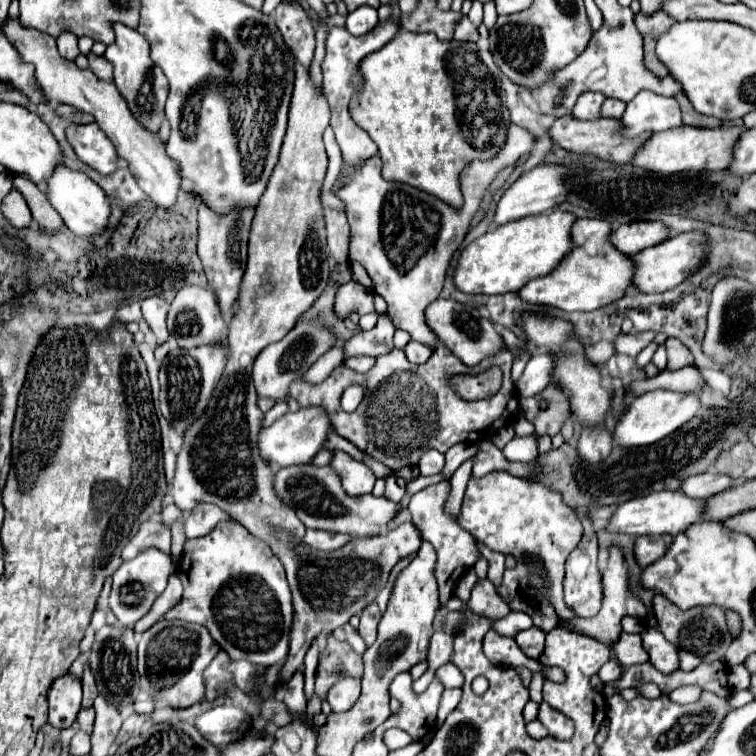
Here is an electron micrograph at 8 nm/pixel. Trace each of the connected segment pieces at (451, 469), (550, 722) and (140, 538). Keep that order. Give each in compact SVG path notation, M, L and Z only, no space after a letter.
M456 444L446 452L446 464L444 464L444 480L448 482L450 476L456 472L456 468L474 456L476 444Z
M546 702L540 704L538 710L538 720L548 728L548 732L560 740L566 740L572 736L574 732L574 724L572 720L568 720L564 714L558 714L556 710L552 710Z
M146 520L138 534L124 546L120 558L122 562L126 560L132 560L134 556L138 556L144 548L158 548L162 552L170 552L170 528L164 528L164 524L160 524L158 520Z

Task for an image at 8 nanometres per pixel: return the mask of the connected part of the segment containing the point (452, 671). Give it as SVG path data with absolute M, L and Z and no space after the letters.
M450 662L440 666L434 676L442 682L444 688L460 688L462 682L464 682L464 676L460 674L460 670L454 664L450 664Z

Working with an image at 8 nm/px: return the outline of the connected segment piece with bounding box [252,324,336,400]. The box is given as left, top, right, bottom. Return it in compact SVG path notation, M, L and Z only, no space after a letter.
M298 324L294 330L290 330L280 342L274 342L266 346L252 368L252 378L258 396L266 396L272 400L284 400L288 394L288 384L296 378L302 378L306 370L336 342L334 334L324 330L322 326L316 324Z

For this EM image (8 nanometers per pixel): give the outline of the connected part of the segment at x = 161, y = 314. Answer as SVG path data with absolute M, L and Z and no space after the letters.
M152 296L142 300L142 316L148 322L150 330L156 334L158 344L164 344L170 336L166 328L166 314L168 314L168 304L162 298Z

